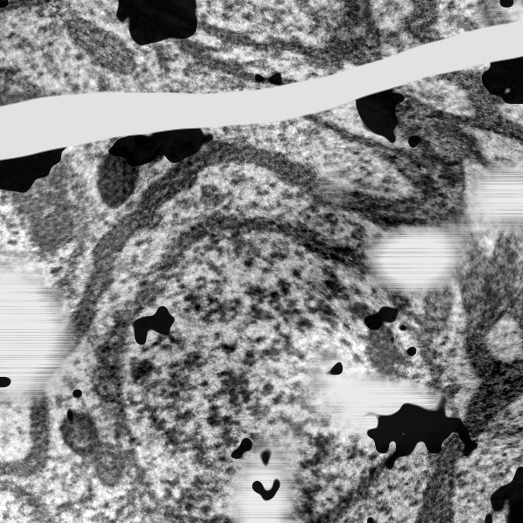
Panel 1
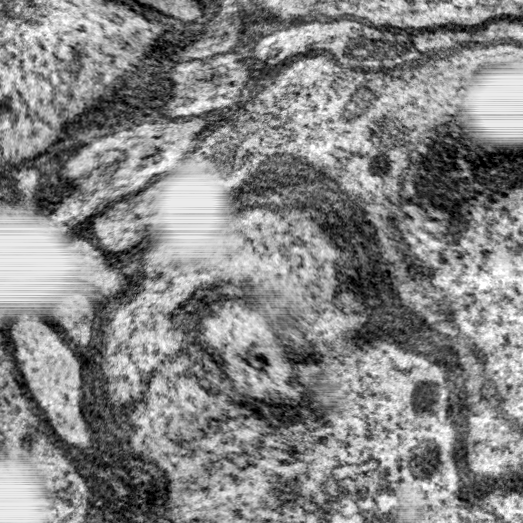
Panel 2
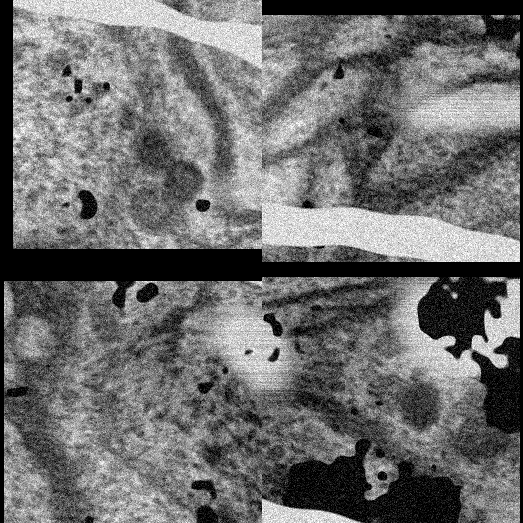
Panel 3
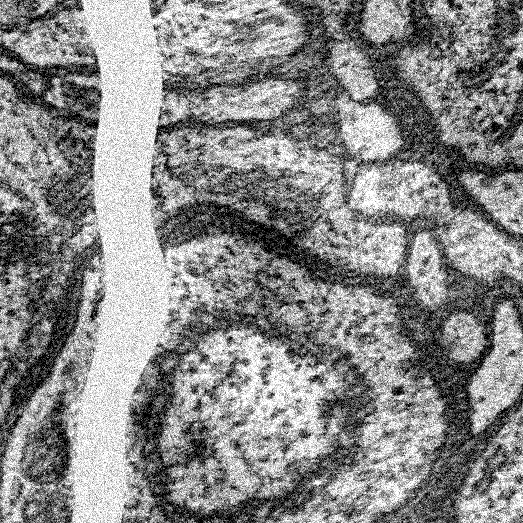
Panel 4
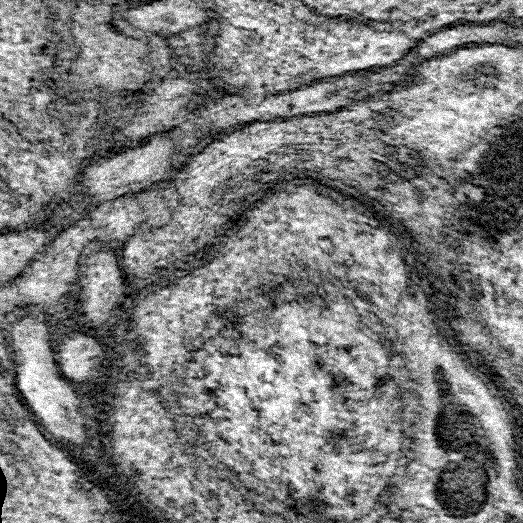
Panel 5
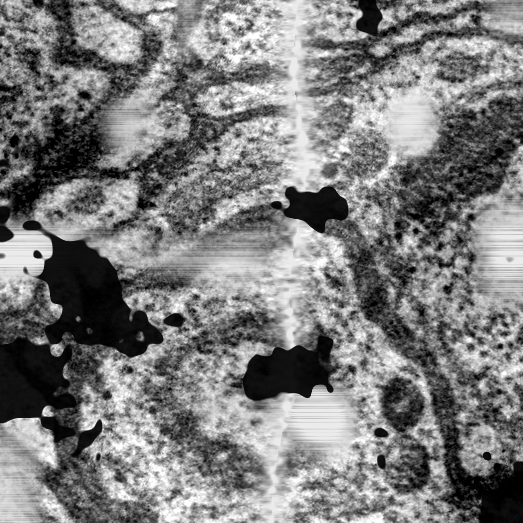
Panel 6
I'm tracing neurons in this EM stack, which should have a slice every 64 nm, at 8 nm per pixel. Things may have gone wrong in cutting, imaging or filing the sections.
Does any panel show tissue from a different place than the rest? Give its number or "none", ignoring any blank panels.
none

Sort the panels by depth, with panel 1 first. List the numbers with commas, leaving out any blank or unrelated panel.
1, 3, 5, 4, 6, 2

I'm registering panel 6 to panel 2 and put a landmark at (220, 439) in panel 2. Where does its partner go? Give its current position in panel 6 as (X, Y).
(215, 479)

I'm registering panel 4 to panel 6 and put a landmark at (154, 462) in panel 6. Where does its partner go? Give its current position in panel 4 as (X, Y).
(351, 465)

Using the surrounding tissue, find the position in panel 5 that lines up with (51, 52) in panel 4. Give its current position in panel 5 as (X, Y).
(372, 56)

